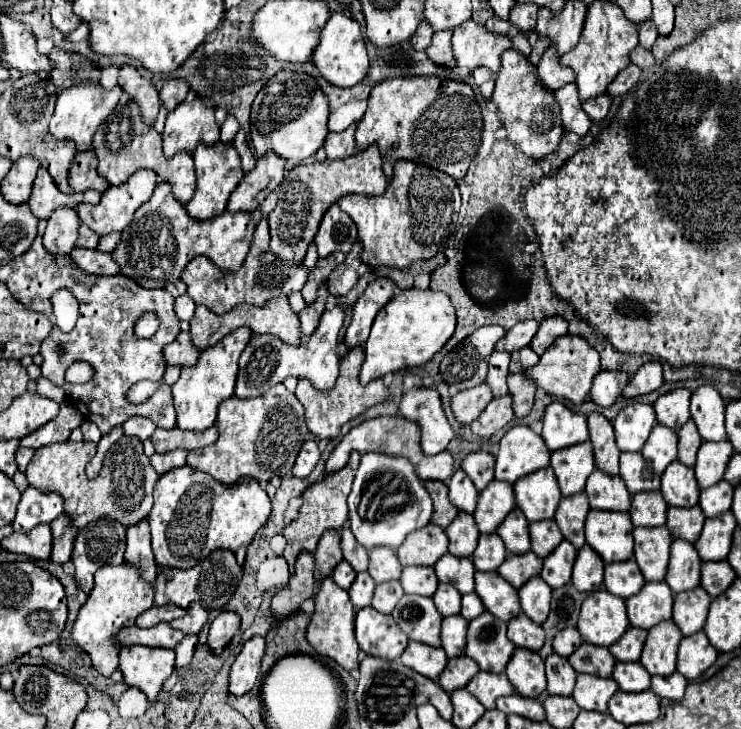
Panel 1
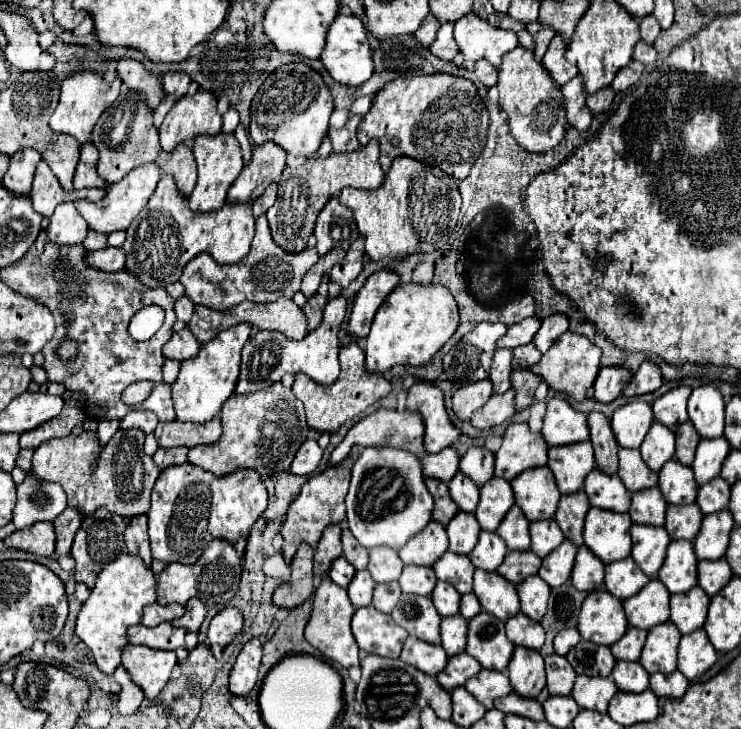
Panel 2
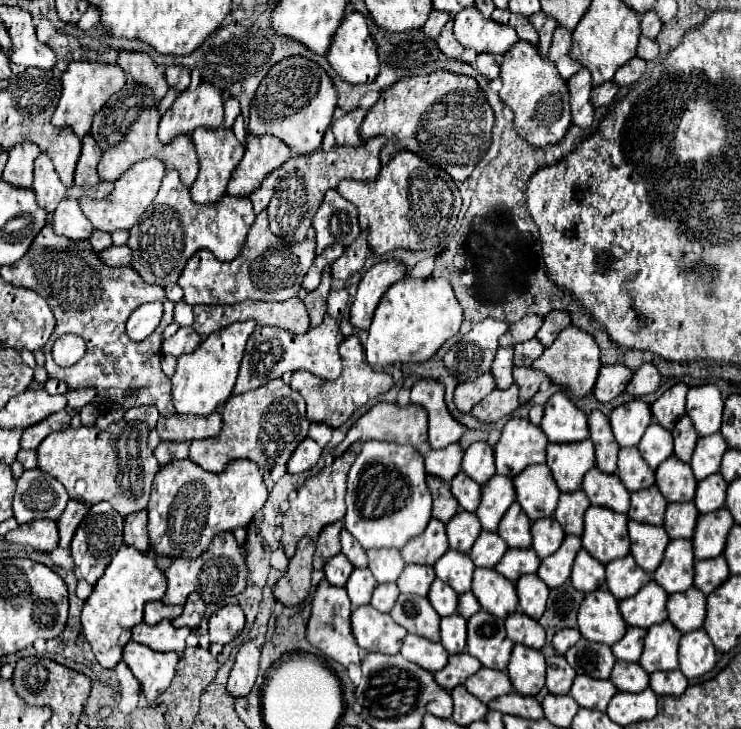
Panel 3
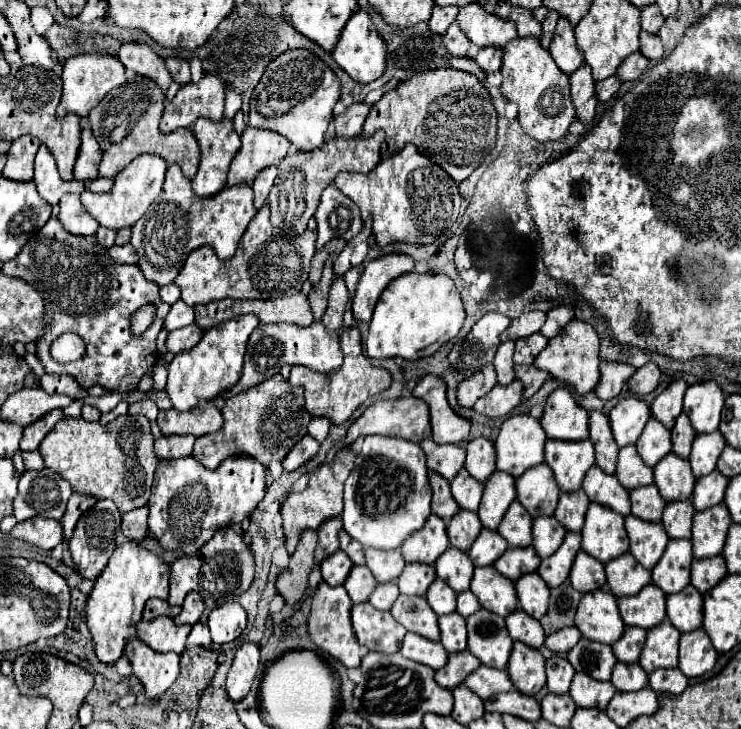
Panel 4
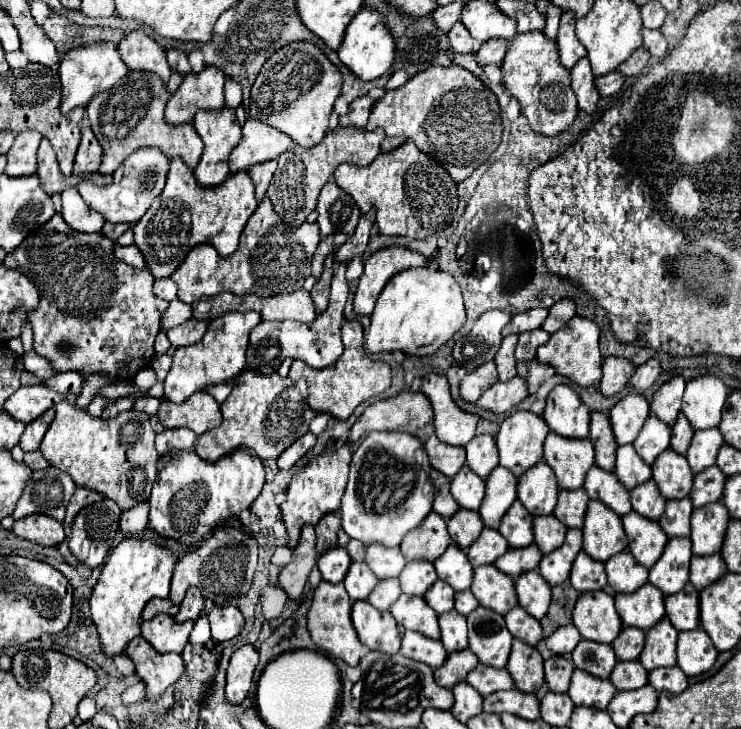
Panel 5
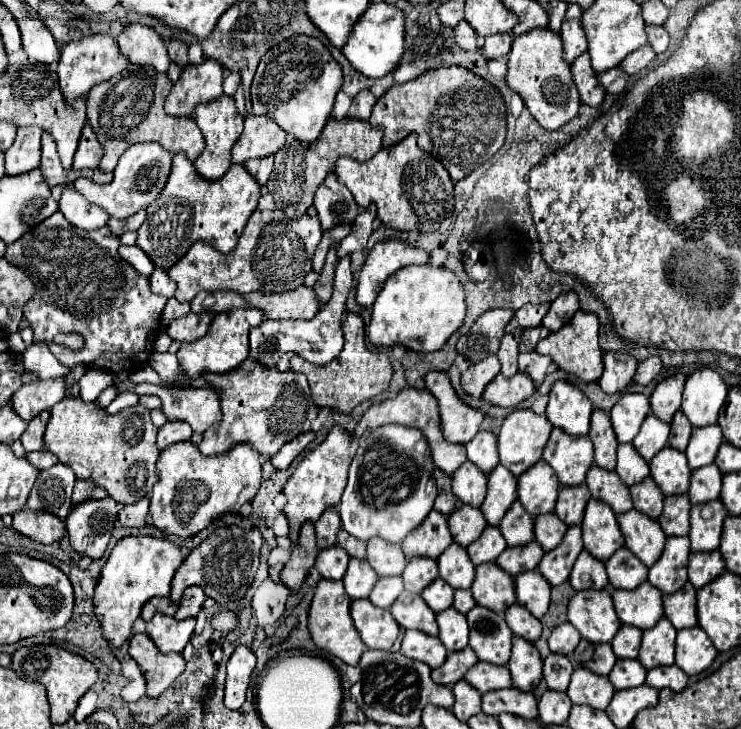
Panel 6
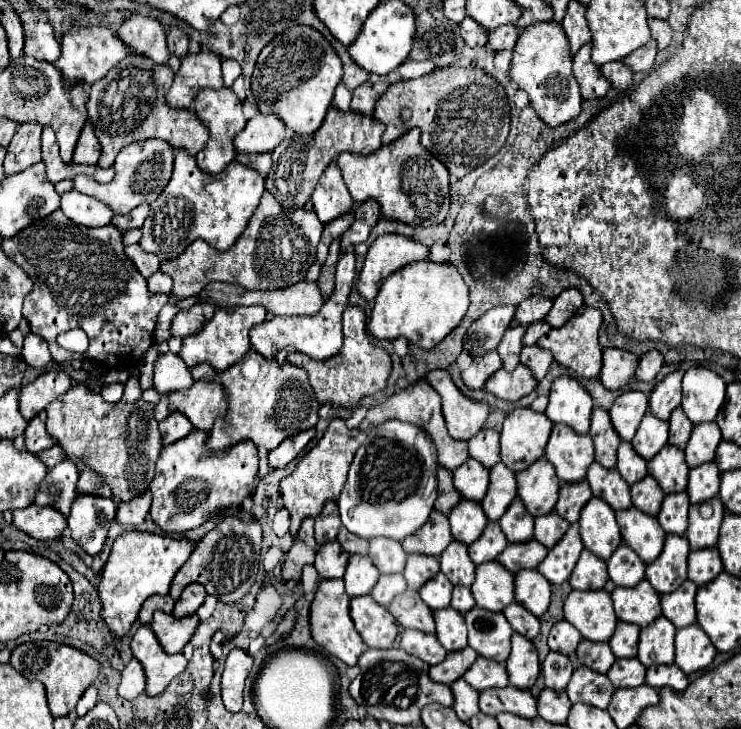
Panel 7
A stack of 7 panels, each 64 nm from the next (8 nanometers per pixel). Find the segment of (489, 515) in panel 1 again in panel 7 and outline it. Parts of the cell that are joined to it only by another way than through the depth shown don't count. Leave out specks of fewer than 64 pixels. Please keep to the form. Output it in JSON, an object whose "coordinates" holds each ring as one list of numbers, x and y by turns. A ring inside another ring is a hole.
{"coordinates":[[498,462,490,470,490,486,480,502,488,520,500,520,500,516,510,506,512,498,516,496,516,474,502,462]]}

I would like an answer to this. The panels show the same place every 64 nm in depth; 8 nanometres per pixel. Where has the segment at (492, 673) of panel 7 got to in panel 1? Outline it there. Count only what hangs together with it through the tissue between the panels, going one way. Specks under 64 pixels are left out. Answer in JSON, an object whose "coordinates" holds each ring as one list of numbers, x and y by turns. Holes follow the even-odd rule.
{"coordinates":[[478,672,466,686,466,690,480,700,480,704,488,710,496,708,494,700,500,696,514,694,514,686,506,678,506,674,494,674,494,672]]}

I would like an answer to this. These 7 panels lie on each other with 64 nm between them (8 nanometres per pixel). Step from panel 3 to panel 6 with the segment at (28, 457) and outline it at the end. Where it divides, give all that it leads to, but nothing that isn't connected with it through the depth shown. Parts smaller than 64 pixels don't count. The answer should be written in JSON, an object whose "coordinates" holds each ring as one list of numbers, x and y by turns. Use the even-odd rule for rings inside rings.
{"coordinates":[[48,450,26,454,26,458,28,458,36,468,40,468,40,470,46,470,46,468,54,466,54,464,56,464,56,460,58,460,58,458,56,458,56,454,52,454,52,452,48,452]]}

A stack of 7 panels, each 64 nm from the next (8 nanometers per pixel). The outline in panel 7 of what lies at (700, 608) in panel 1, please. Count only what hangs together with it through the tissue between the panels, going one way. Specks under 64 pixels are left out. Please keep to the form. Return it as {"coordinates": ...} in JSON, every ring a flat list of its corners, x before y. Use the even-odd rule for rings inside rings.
{"coordinates":[[686,580,676,592,672,594,662,594,660,604,662,604,662,614,676,626,684,628,696,622,696,612,694,612,694,596,696,596,696,584]]}

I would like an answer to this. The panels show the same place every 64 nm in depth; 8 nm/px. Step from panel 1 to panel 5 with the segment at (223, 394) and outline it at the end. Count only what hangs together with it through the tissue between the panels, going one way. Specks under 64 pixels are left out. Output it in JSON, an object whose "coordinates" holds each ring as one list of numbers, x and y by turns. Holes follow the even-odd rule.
{"coordinates":[[228,312,212,320,198,344,176,350,174,364,164,380,164,396,180,404,184,402,184,398,192,396,192,392,200,392,206,384,230,382,234,376,238,376,240,370,244,370,246,366,248,334,260,320,262,318,258,312]]}

